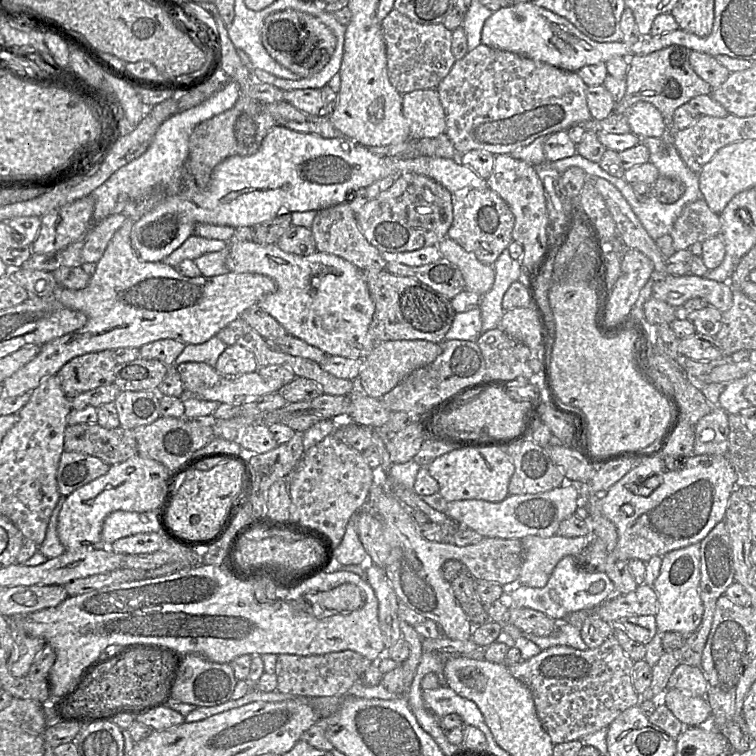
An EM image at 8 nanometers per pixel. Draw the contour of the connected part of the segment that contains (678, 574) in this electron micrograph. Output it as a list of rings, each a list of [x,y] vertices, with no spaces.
[[[698,544],[673,550],[662,556],[661,568],[653,589],[657,595],[657,613],[654,616],[658,632],[692,634],[700,625],[703,605],[699,594],[700,555]]]

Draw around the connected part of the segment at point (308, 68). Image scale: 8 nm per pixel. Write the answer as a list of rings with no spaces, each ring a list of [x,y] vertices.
[[[293,9],[270,14],[263,23],[261,39],[269,55],[299,78],[319,73],[328,64],[337,45],[335,34],[323,22],[308,13]]]

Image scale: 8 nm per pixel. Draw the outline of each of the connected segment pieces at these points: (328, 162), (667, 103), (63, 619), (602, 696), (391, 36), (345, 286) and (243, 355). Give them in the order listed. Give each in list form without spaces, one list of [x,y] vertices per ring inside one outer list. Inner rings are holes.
[[[276,125],[267,133],[255,154],[231,156],[219,163],[212,172],[208,189],[201,190],[191,174],[187,172],[187,177],[184,177],[183,173],[183,192],[167,194],[165,198],[134,222],[130,235],[132,246],[142,260],[160,262],[193,235],[195,227],[200,223],[233,228],[255,227],[281,213],[319,211],[333,205],[346,203],[348,197],[356,190],[366,188],[385,177],[397,177],[405,173],[416,173],[429,177],[451,193],[488,188],[486,179],[481,178],[470,167],[462,165],[458,159],[430,156],[378,156],[367,147],[345,136],[323,138]]]
[[[671,45],[643,56],[628,59],[626,93],[618,103],[614,102],[614,114],[626,115],[628,109],[639,101],[649,102],[662,114],[668,130],[672,130],[674,111],[699,95],[709,95],[712,87],[701,79],[689,63],[691,50],[680,45]]]
[[[200,563],[189,569],[183,569],[172,574],[159,576],[156,578],[146,578],[146,579],[138,580],[138,581],[129,581],[129,582],[123,582],[119,584],[113,584],[113,585],[105,586],[100,589],[96,589],[81,595],[76,595],[71,597],[68,596],[67,599],[65,599],[63,602],[61,602],[59,605],[55,607],[42,609],[36,612],[28,613],[23,616],[11,616],[11,617],[19,617],[18,626],[20,626],[30,636],[43,638],[46,641],[46,645],[50,645],[55,651],[56,660],[52,668],[50,669],[50,672],[48,675],[48,682],[49,682],[51,697],[54,699],[56,696],[63,694],[67,689],[69,689],[74,684],[74,682],[76,681],[77,677],[79,676],[83,668],[87,666],[90,662],[92,662],[94,659],[96,659],[102,650],[114,645],[121,645],[121,646],[153,645],[153,646],[168,647],[176,653],[180,661],[181,661],[181,656],[186,655],[188,653],[194,653],[194,654],[203,656],[206,659],[216,663],[230,663],[236,657],[239,657],[245,654],[249,654],[249,655],[251,654],[260,654],[260,655],[262,654],[275,654],[275,655],[292,654],[292,655],[300,655],[300,656],[309,656],[309,655],[322,655],[322,654],[339,652],[344,650],[352,650],[365,656],[371,661],[379,661],[379,659],[386,654],[386,648],[383,642],[383,634],[380,629],[379,619],[378,619],[377,597],[372,587],[369,585],[369,583],[363,577],[360,577],[358,574],[339,569],[338,566],[335,566],[334,570],[321,573],[305,581],[304,583],[302,583],[300,586],[296,588],[293,588],[290,590],[276,588],[276,591],[274,593],[274,598],[275,600],[272,602],[261,603],[255,598],[255,595],[254,595],[254,581],[240,581],[234,578],[231,574],[227,572],[224,565],[216,566],[216,565]],[[343,583],[353,583],[359,587],[359,589],[363,593],[363,605],[360,608],[358,608],[355,611],[343,610],[343,611],[340,611],[339,614],[337,615],[332,615],[328,617],[321,617],[322,609],[320,612],[320,617],[316,617],[313,613],[311,613],[310,603],[308,600],[305,599],[306,595],[308,594],[316,595],[319,592],[326,592]]]
[[[612,635],[597,648],[544,649],[528,660],[509,666],[508,670],[531,691],[538,718],[555,745],[581,740],[608,728],[623,711],[640,703],[640,695],[632,684],[633,664]]]
[[[393,9],[382,21],[386,44],[387,70],[391,84],[402,95],[421,89],[437,88],[456,59],[452,53],[452,31],[443,23],[420,24]]]
[[[253,241],[230,244],[226,265],[236,273],[256,273],[268,276],[275,284],[274,292],[265,295],[256,305],[275,318],[292,335],[322,350],[326,355],[364,360],[375,346],[369,326],[375,306],[362,272],[347,260],[328,253],[318,252],[300,256],[281,250],[276,244],[262,245]]]
[[[232,345],[227,346],[219,356],[215,369],[222,377],[235,377],[256,372],[258,364],[250,350],[241,345]]]

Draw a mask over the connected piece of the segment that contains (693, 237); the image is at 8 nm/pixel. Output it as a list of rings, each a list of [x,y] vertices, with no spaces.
[[[704,199],[686,205],[674,223],[670,236],[676,251],[687,250],[696,242],[720,234],[721,221],[718,214],[708,207]]]

